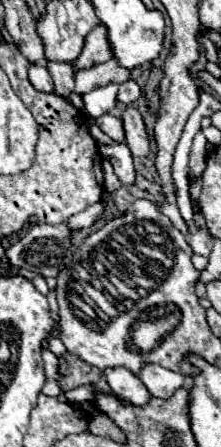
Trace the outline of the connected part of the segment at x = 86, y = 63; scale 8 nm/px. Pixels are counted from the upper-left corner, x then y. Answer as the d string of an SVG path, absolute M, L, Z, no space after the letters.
M99 25L85 37L85 47L81 55L73 61L73 69L75 71L89 69L109 59L111 59L111 47L107 45L107 33L103 33L103 25Z

